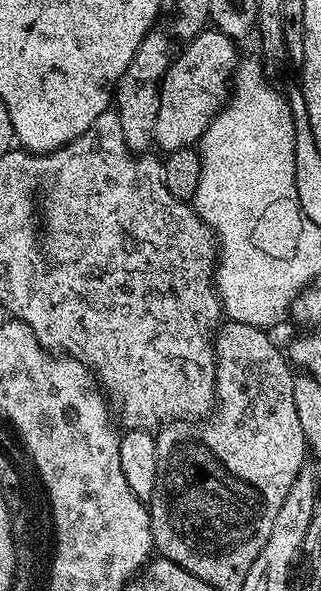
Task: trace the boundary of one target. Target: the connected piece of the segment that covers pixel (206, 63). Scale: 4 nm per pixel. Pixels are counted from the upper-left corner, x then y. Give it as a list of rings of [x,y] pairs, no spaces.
[[[205,29],[183,44],[184,52],[173,58],[160,83],[158,122],[154,124],[154,143],[167,153],[195,148],[206,133],[210,121],[228,101],[238,66],[237,40],[215,29]]]

